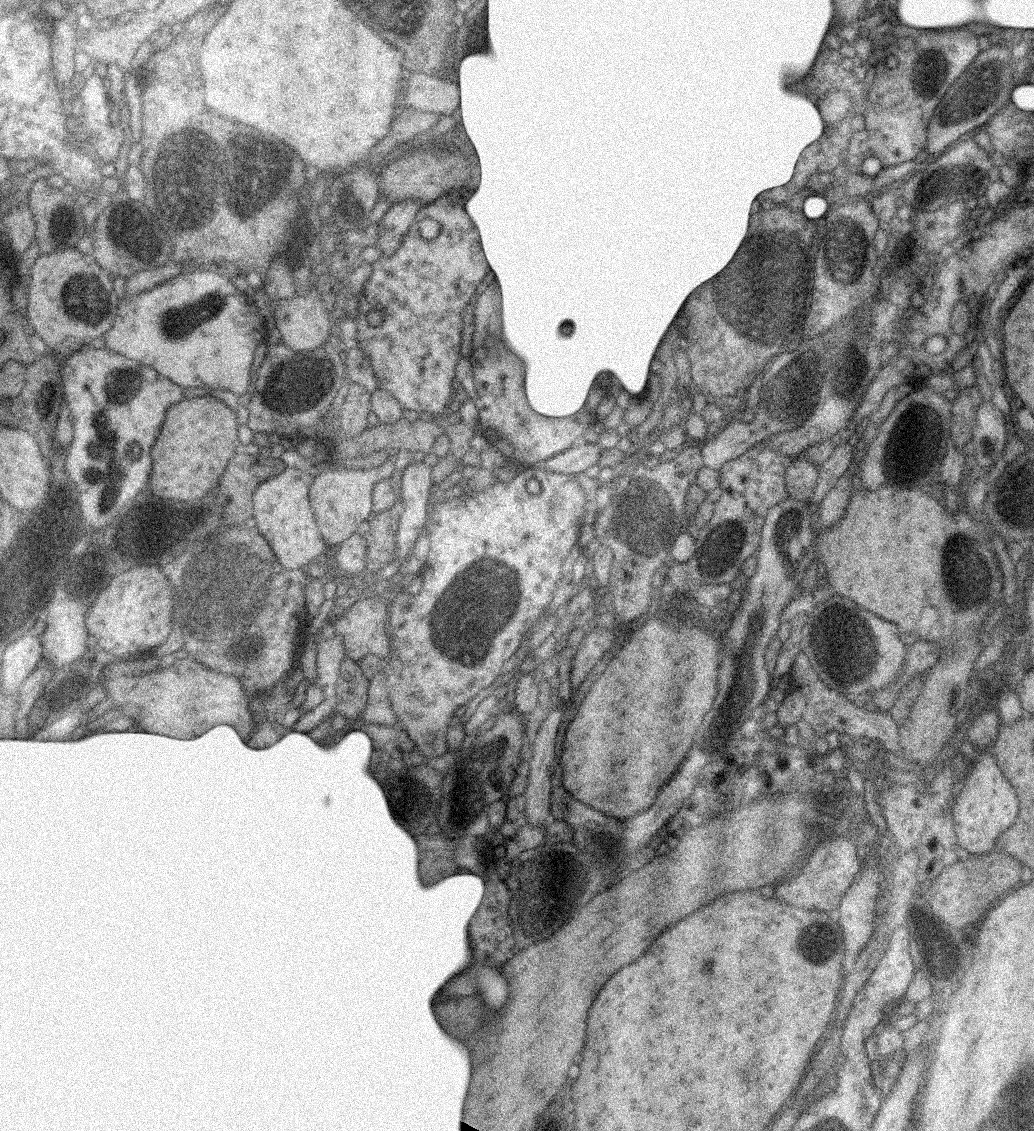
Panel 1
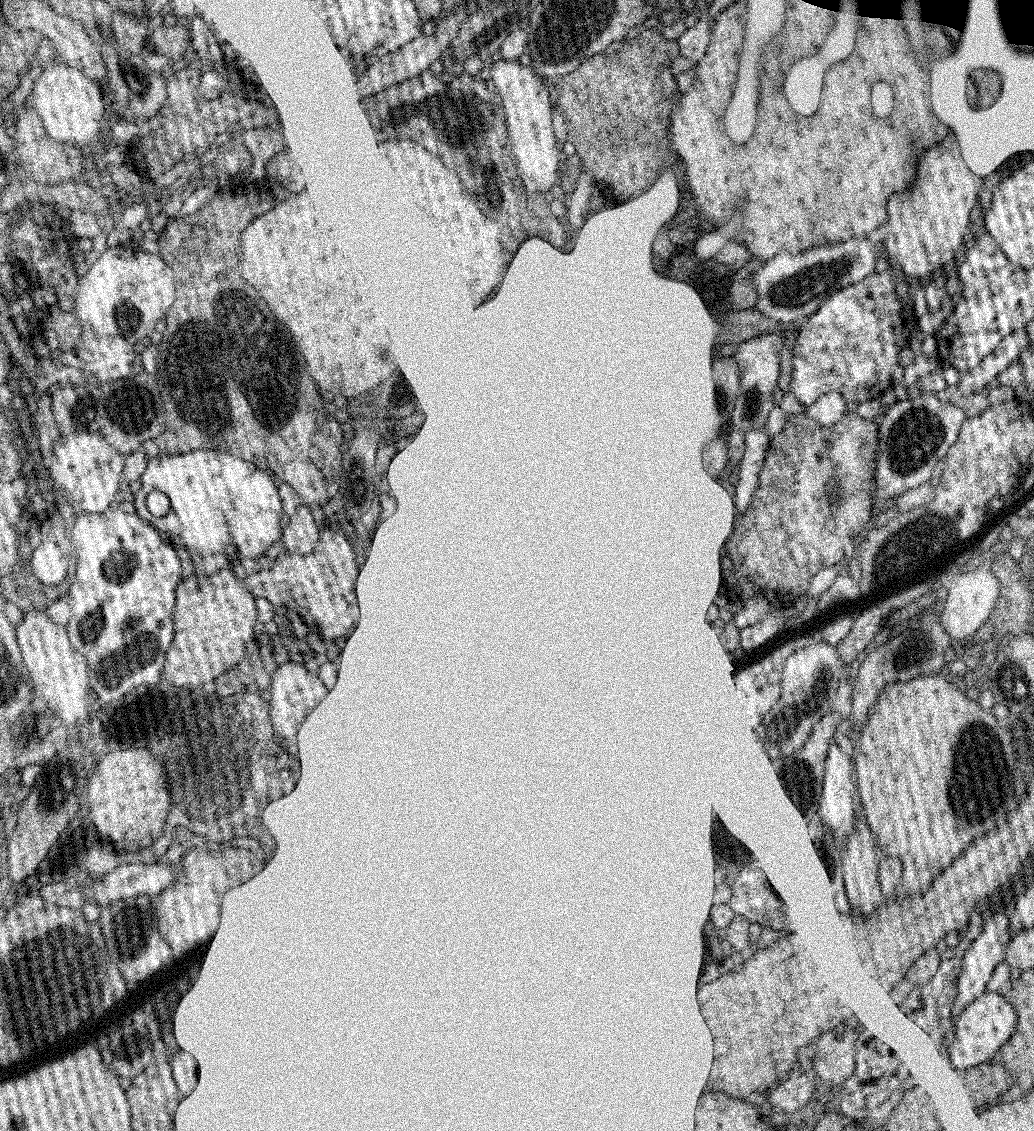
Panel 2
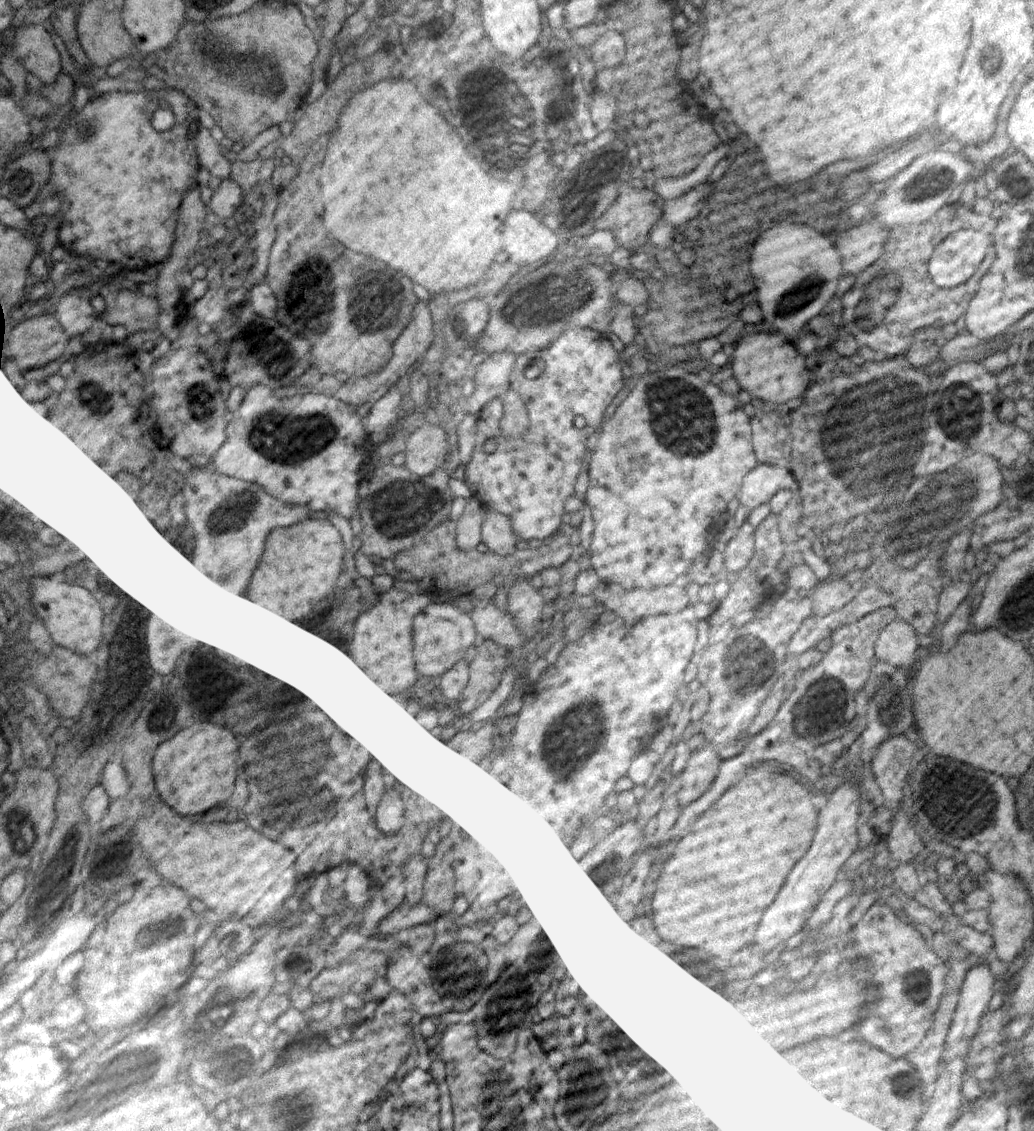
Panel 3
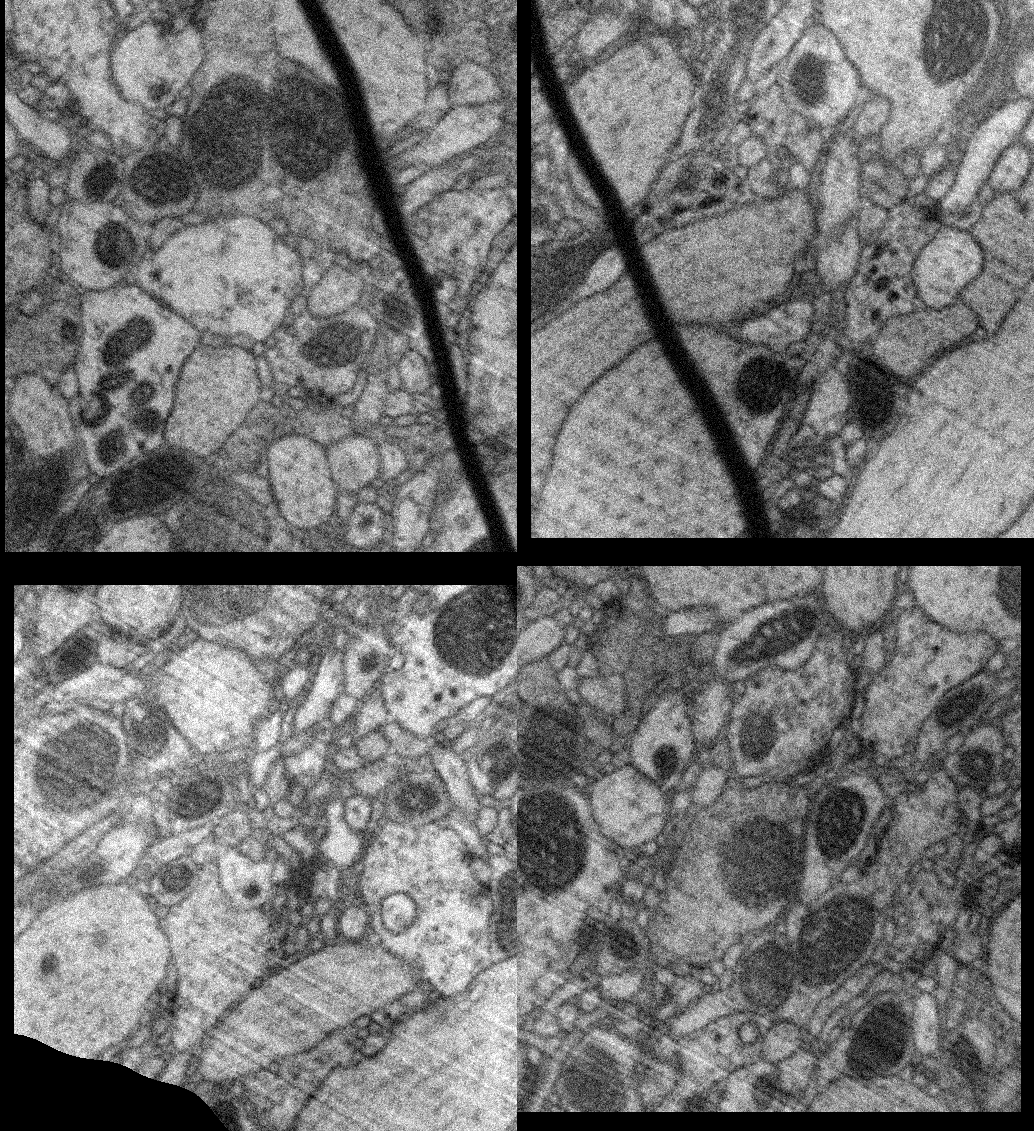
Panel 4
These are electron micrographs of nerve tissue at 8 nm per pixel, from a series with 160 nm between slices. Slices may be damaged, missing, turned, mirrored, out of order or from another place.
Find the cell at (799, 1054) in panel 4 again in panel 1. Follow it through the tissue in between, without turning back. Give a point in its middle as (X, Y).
(829, 474)

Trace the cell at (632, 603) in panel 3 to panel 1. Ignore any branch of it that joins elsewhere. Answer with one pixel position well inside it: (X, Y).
(584, 456)

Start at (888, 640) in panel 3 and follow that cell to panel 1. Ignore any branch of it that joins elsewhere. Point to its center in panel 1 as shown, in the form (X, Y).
(801, 477)

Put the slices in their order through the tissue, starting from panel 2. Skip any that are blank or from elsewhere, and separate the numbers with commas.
2, 4, 1, 3

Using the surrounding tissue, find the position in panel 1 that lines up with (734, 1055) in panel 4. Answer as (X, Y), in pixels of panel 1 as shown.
(762, 479)

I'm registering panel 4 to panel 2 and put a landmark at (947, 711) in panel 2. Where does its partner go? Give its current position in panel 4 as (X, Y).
(901, 1103)

